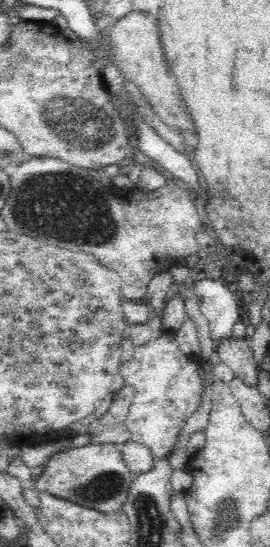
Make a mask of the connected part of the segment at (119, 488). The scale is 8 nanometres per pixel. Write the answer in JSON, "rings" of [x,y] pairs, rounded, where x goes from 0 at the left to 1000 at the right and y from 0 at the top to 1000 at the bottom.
{"rings":[[[330,812],[200,832],[174,846],[137,883],[111,885],[148,901],[181,901],[222,912],[330,925],[378,938],[448,934],[478,907],[478,894],[500,872],[478,863],[444,815],[426,812]]]}

